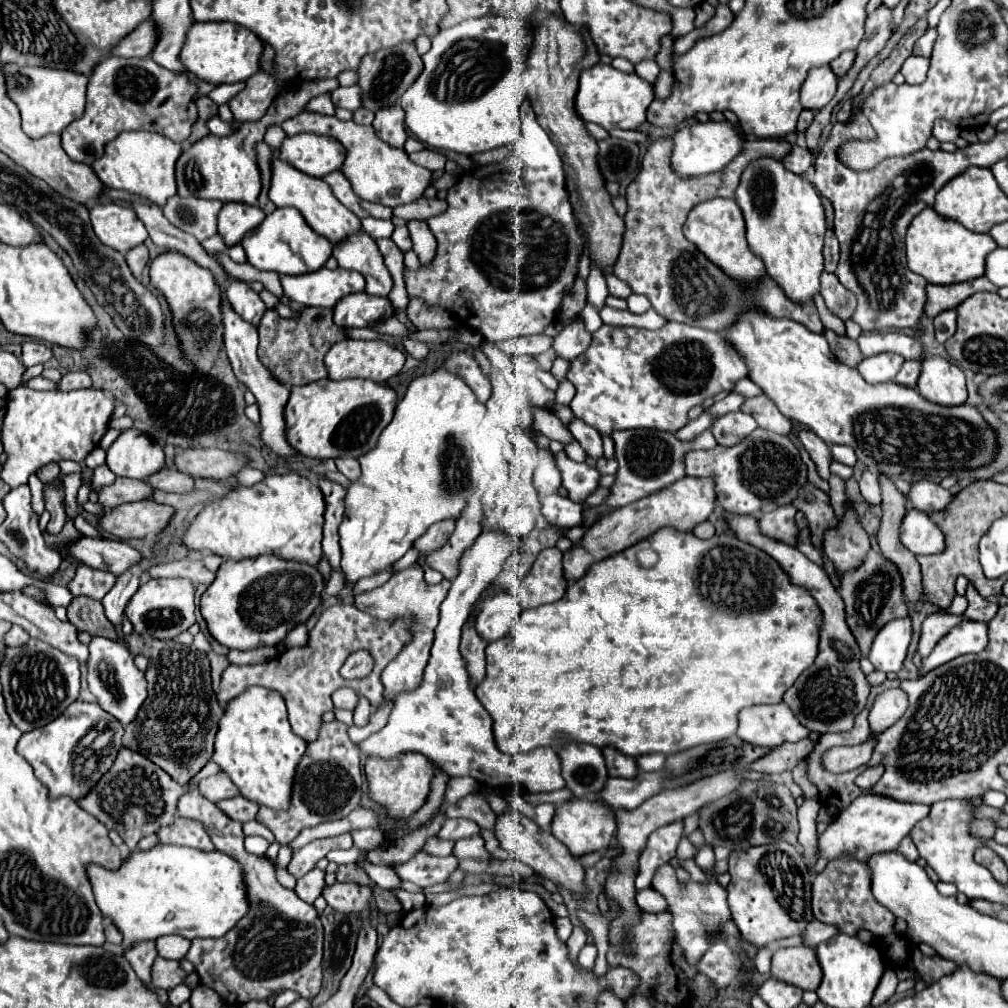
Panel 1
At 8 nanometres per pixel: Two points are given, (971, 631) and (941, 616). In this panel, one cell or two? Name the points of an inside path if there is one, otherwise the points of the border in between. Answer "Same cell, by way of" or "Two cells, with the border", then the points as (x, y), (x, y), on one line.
Two cells, with the border (923, 658), (926, 658), (933, 651), (937, 642), (945, 634), (948, 634), (951, 628), (958, 626), (964, 619)

